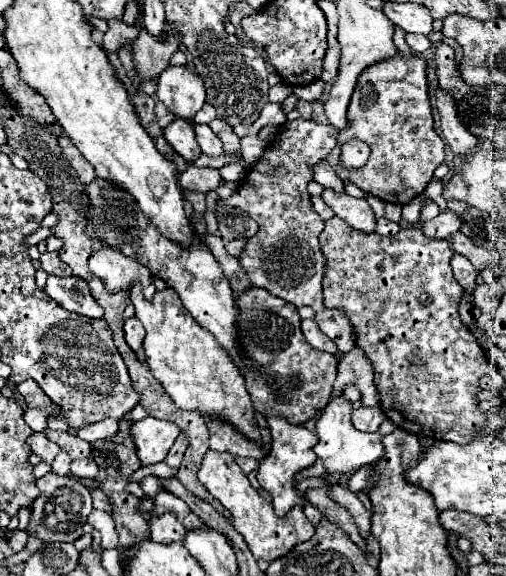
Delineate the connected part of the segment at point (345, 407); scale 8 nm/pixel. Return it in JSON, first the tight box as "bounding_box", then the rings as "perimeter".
{"bounding_box":[315,395,396,475],"perimeter":[[[341,395],[327,403],[327,407],[321,411],[321,417],[317,421],[317,437],[319,443],[315,447],[317,457],[323,461],[323,467],[329,475],[341,475],[341,473],[351,473],[363,465],[369,465],[377,461],[383,455],[382,438],[392,433],[396,429],[392,421],[385,418],[377,433],[359,433],[357,429],[351,427],[351,403],[345,401]]]}

